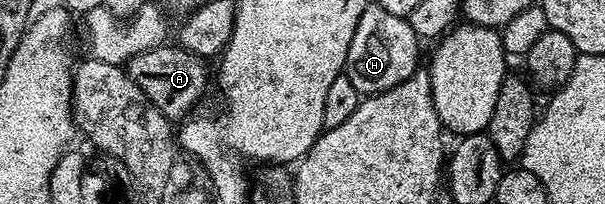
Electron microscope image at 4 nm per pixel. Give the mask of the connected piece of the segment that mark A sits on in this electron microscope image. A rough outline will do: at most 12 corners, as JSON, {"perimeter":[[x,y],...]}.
{"perimeter":[[165,42],[128,63],[156,110],[181,122],[212,72],[203,57]]}

